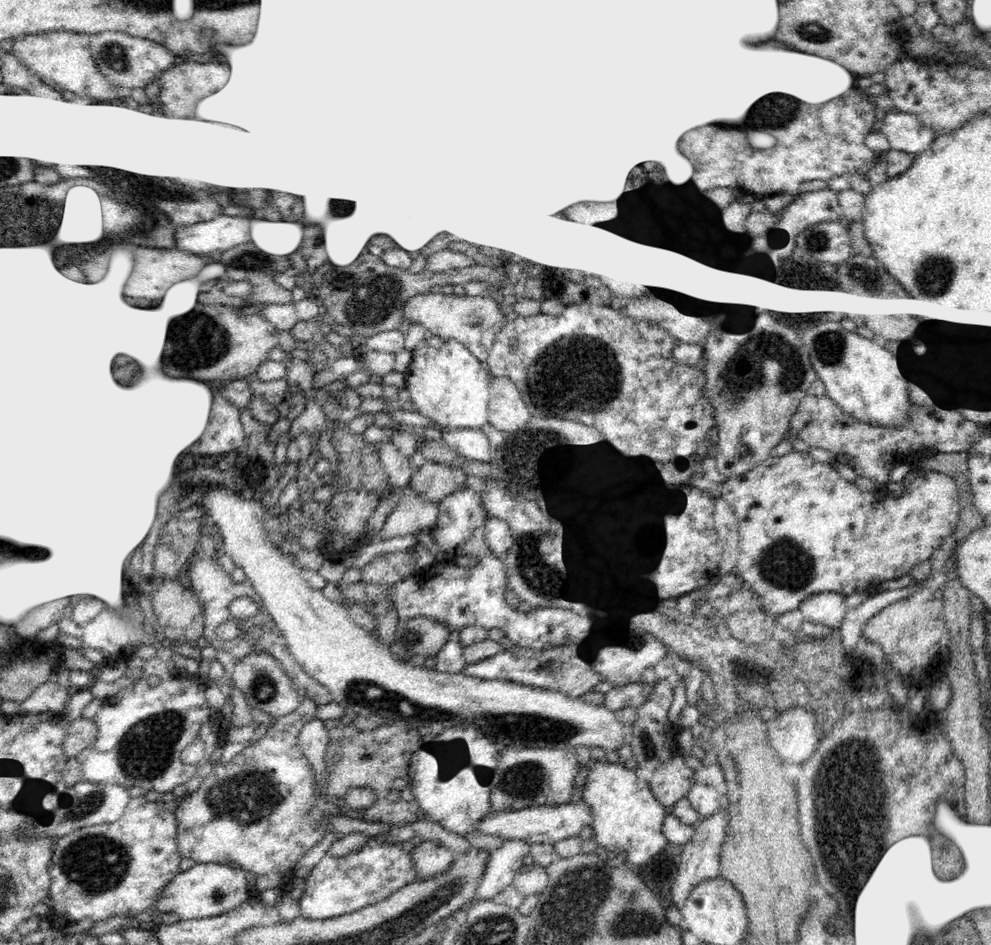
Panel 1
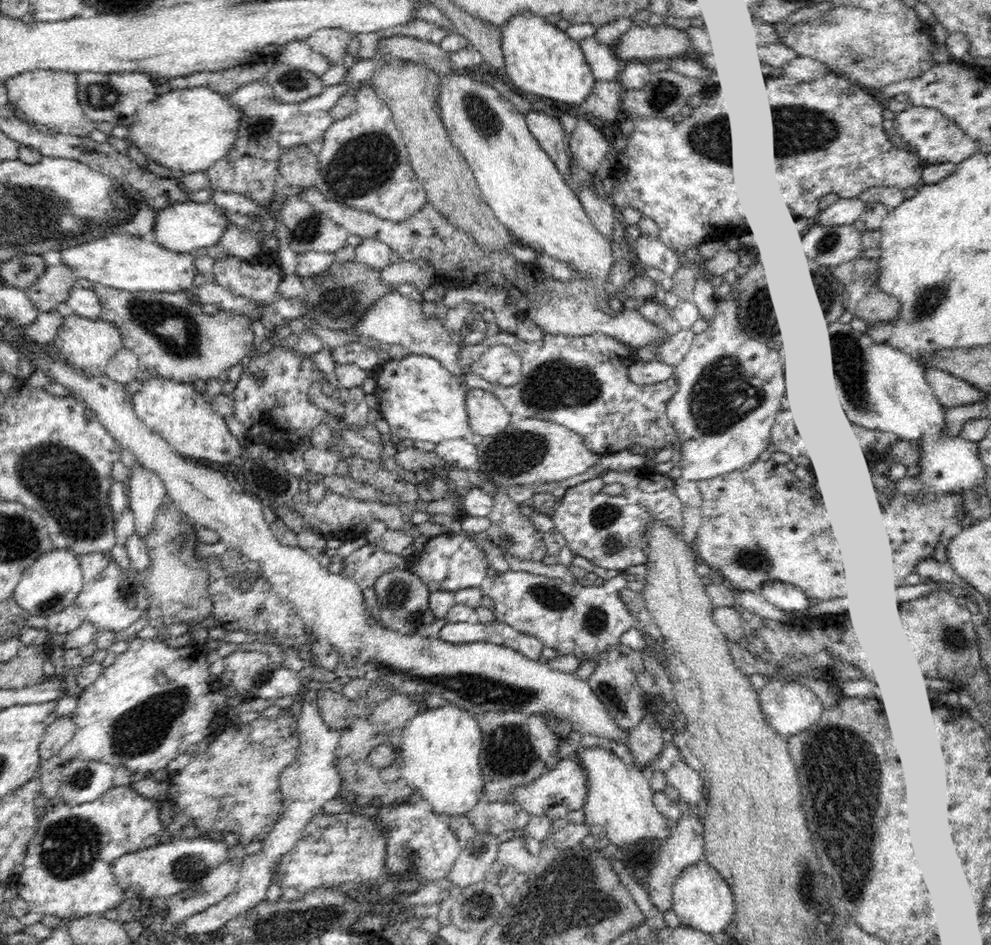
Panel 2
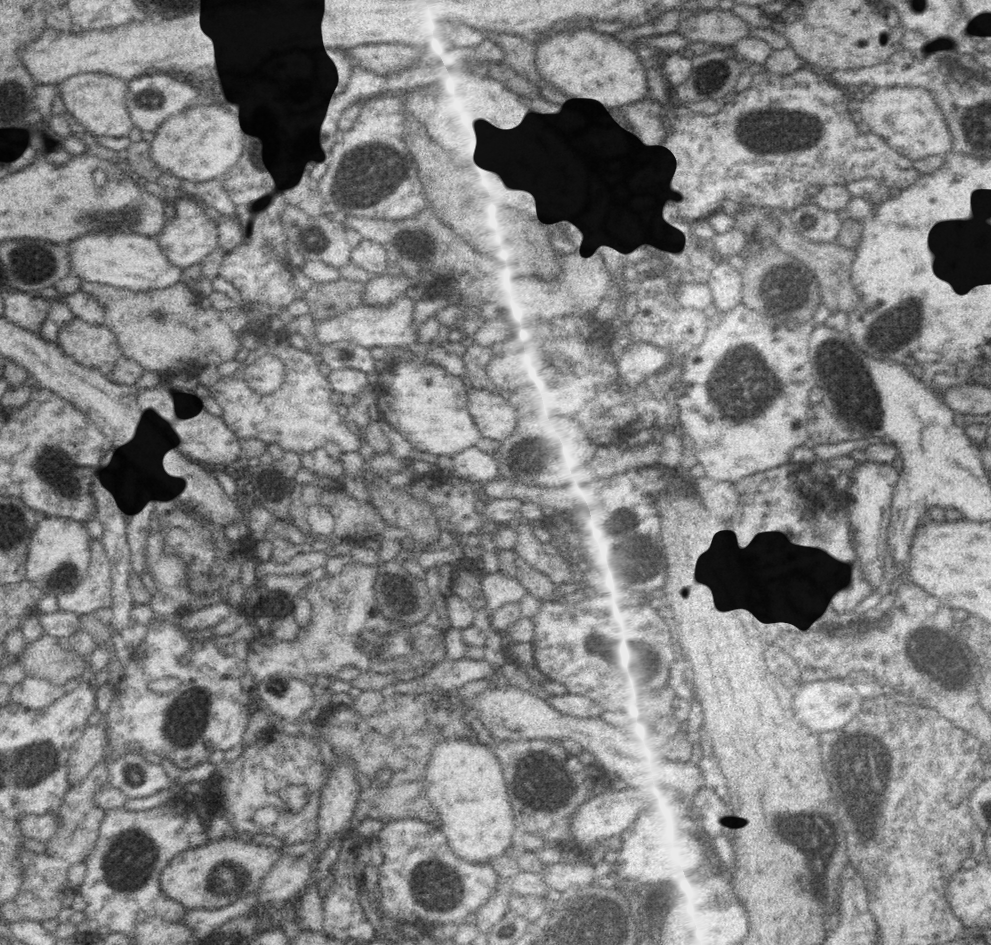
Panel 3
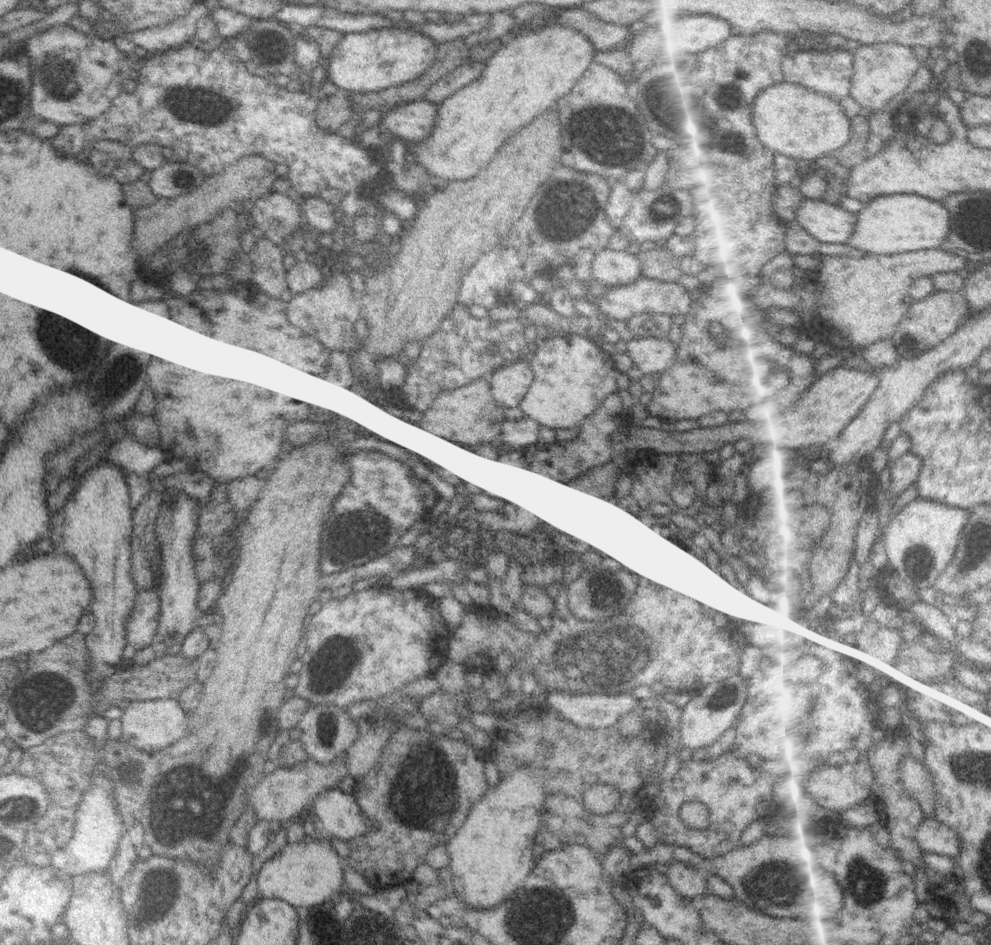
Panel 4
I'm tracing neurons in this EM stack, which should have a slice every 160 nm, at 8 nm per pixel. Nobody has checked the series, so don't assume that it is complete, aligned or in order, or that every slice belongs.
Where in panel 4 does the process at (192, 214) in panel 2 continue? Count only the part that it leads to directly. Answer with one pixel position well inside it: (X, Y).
(827, 223)

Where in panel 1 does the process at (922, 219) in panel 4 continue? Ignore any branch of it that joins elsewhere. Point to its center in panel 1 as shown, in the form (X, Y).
(146, 274)

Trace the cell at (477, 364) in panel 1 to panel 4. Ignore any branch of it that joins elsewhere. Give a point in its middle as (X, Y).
(569, 376)

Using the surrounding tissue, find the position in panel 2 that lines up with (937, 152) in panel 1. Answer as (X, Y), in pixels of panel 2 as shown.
(969, 159)

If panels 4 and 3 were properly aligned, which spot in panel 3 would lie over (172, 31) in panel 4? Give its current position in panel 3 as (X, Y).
(816, 66)

